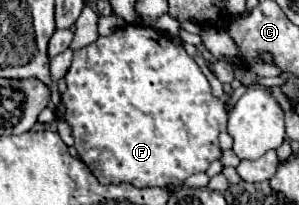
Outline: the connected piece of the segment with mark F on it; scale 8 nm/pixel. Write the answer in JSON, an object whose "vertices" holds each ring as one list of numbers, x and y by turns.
{"vertices":[[124,25,124,27,116,29,112,35,98,37,94,43,86,45,82,49,76,49,74,57,72,57,72,65,68,67,68,71,64,75,64,81,66,81,66,93,62,93,62,101,66,105,66,121,72,127,76,147,80,149,80,159,90,167,94,177,98,177,98,181,102,181,102,183,114,183,114,185,130,183,134,187,168,187,168,185,180,187,186,177,206,171,208,165,212,161,216,161,222,153,222,149,218,145,218,135,222,129,226,129,226,119,228,119,228,113,226,113,222,101,212,95,208,79,202,75,196,61,184,51,184,47,174,45,170,39,166,39,162,33,158,33,152,27]]}

